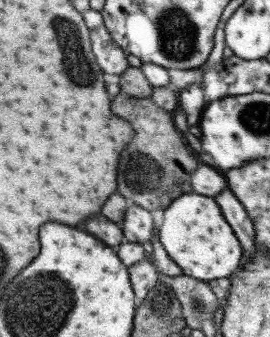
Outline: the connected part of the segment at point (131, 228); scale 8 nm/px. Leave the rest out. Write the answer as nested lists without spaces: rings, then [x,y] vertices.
[[[134,203],[126,209],[123,223],[125,240],[142,245],[152,239],[155,227],[159,224],[159,216]]]

